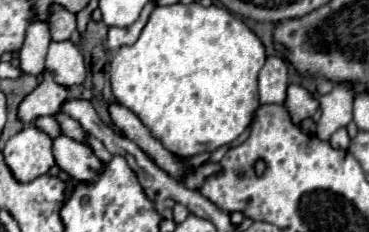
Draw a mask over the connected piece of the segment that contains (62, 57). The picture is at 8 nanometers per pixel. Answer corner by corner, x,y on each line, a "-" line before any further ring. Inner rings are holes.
72,41
50,43
48,55
46,55
46,69
52,73
58,85
64,85
68,89
82,85
86,79
86,67
84,67
82,53

